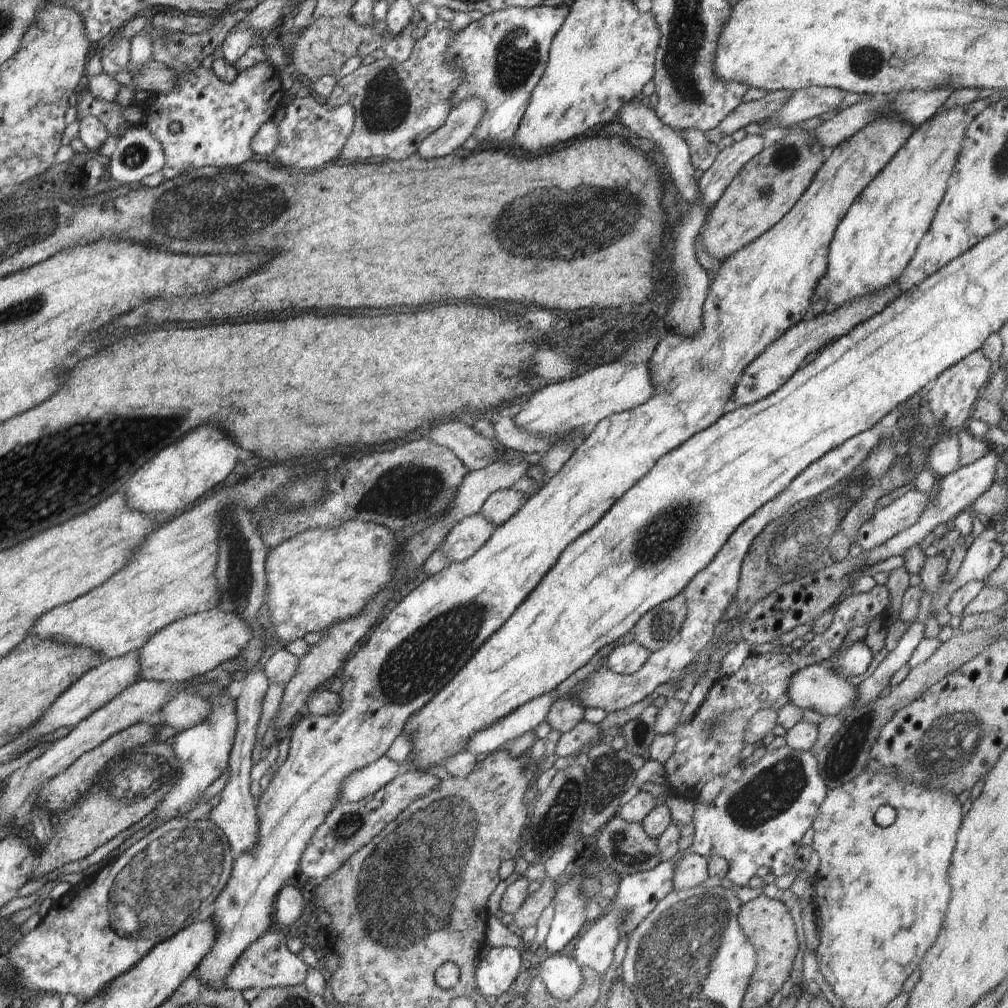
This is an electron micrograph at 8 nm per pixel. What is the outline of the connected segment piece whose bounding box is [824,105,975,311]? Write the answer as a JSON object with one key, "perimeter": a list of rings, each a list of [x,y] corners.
{"perimeter":[[[968,105],[940,109],[932,118],[915,128],[912,136],[908,137],[904,146],[896,152],[886,168],[872,179],[860,196],[856,197],[854,204],[850,206],[846,216],[836,227],[830,241],[828,270],[825,274],[830,280],[830,288],[826,290],[827,306],[824,307],[824,311],[836,310],[856,298],[874,294],[884,286],[897,282],[902,276],[904,268],[908,266],[908,262],[912,261],[924,234],[932,226],[931,222],[936,209],[946,194],[948,178],[952,176],[958,162],[960,144],[966,138],[966,130],[974,117],[968,112]]]}

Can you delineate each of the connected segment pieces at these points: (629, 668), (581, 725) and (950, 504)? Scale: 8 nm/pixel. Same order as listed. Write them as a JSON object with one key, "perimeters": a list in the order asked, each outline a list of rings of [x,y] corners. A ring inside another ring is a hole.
{"perimeters":[[[[635,642],[618,645],[607,657],[606,666],[616,674],[632,676],[646,664],[650,653],[647,648]]],[[[580,721],[570,732],[561,734],[554,755],[556,758],[567,756],[575,758],[581,751],[587,750],[591,744],[600,739],[601,731],[598,724]]],[[[993,447],[985,457],[978,459],[972,464],[960,467],[958,471],[954,471],[945,477],[939,478],[938,494],[930,498],[926,510],[920,514],[920,518],[918,518],[916,524],[912,524],[910,528],[906,528],[906,530],[902,530],[896,536],[892,536],[890,540],[887,540],[884,544],[880,544],[880,546],[874,546],[870,550],[863,550],[858,556],[862,560],[862,566],[870,567],[892,556],[906,556],[907,551],[911,547],[920,544],[940,524],[951,525],[960,512],[969,510],[973,502],[992,486],[994,476],[996,476],[998,460],[1003,458],[1006,458],[1005,451],[1001,448]]]]}

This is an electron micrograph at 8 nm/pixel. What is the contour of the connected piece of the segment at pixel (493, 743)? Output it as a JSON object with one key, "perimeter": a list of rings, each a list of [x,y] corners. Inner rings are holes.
{"perimeter":[[[556,690],[553,691],[521,706],[494,726],[474,732],[466,744],[466,751],[476,756],[489,755],[491,752],[507,747],[514,738],[520,738],[523,734],[534,731],[548,716],[550,706],[559,699]]]}

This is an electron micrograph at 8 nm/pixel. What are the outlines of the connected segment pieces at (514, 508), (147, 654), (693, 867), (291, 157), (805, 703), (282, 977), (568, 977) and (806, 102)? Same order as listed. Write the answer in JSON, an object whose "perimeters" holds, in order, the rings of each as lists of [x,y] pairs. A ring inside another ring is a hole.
{"perimeters":[[[[514,489],[496,491],[488,496],[479,514],[486,520],[492,520],[492,524],[498,527],[510,520],[510,517],[514,516],[530,500],[530,497]]],[[[214,608],[185,616],[169,624],[166,628],[162,628],[160,632],[156,632],[142,648],[138,649],[140,652],[138,654],[140,656],[140,681],[156,680],[156,682],[172,682],[172,684],[187,682],[217,668],[227,660],[240,656],[246,650],[250,640],[252,640],[252,628],[236,612],[222,612],[222,610]]],[[[690,852],[682,856],[680,862],[676,862],[674,866],[674,890],[686,890],[702,885],[708,876],[707,859],[700,854]]],[[[312,97],[290,98],[285,107],[283,120],[277,125],[280,140],[272,156],[279,166],[292,171],[312,171],[332,162],[339,161],[344,144],[354,128],[354,108],[352,104],[342,104],[329,108]]],[[[827,663],[806,666],[790,676],[788,680],[788,698],[804,711],[814,711],[823,717],[836,716],[846,708],[852,708],[858,698],[857,686],[848,682],[847,677],[831,668]]],[[[279,929],[273,932],[266,931],[254,944],[250,944],[242,954],[238,962],[232,966],[228,976],[224,978],[223,987],[242,992],[247,988],[265,988],[307,985],[306,974],[308,965],[301,956],[292,953],[286,946],[289,933]]],[[[555,954],[537,967],[537,976],[554,1000],[568,1003],[583,990],[584,968],[570,957]]],[[[832,87],[798,89],[790,96],[790,102],[786,102],[773,117],[782,127],[798,124],[808,118],[821,117],[842,107],[846,94],[844,90]]]]}

